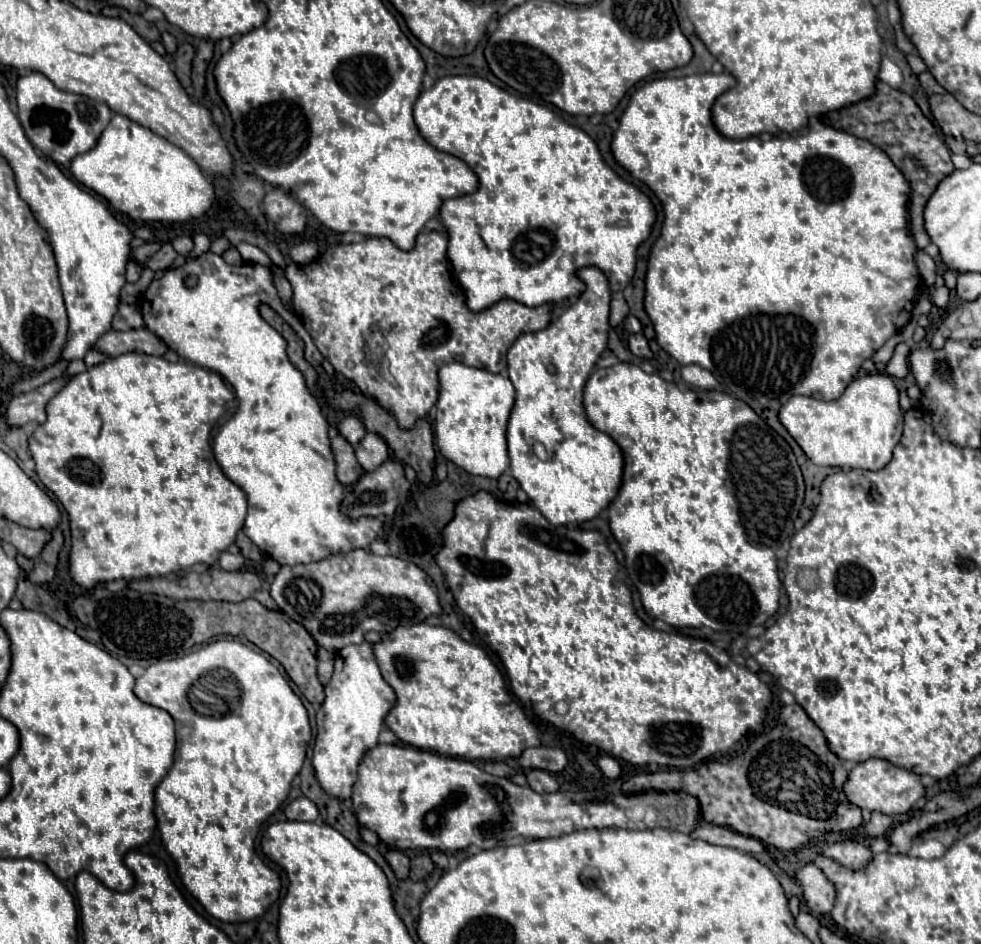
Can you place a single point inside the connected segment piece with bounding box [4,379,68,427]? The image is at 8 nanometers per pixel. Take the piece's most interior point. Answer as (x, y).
(29, 407)

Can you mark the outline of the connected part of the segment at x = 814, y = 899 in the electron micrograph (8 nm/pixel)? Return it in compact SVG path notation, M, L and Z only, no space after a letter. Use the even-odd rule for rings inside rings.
M806 863L804 867L796 869L796 879L802 887L806 907L816 915L830 913L836 897L834 883L814 863Z

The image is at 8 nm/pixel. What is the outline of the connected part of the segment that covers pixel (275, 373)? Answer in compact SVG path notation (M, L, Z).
M206 251L196 261L192 261L192 269L198 275L198 283L194 287L188 287L186 267L188 265L180 265L164 271L164 275L160 277L160 297L158 279L154 279L144 293L140 311L146 327L152 333L158 333L158 337L162 337L162 341L166 341L166 345L174 349L184 361L216 371L234 387L238 395L236 413L214 435L214 455L224 475L230 481L234 481L248 497L244 533L260 551L264 551L280 565L310 563L324 559L330 553L348 551L354 547L366 549L370 541L382 535L382 521L374 517L362 517L358 521L352 521L340 515L338 505L342 501L344 487L336 481L334 475L328 421L324 419L318 401L306 389L302 373L288 361L286 339L276 329L272 329L258 313L258 303L266 301L282 319L286 319L286 323L296 333L300 333L300 339L304 341L306 361L316 361L316 365L322 363L322 355L312 343L300 319L282 307L272 281L272 271L268 271L268 267L264 265L254 263L228 265L220 255Z

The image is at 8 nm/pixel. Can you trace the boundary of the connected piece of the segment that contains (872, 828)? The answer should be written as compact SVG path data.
M872 813L872 819L866 823L866 835L868 837L880 837L886 833L886 829L892 825L892 819L882 813Z

